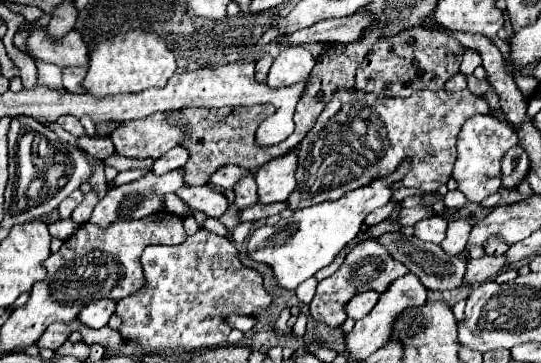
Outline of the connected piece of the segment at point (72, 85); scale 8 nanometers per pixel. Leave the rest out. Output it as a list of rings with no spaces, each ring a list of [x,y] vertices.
[[[81,66],[63,68],[63,86],[65,86],[65,90],[75,92],[75,94],[83,94],[81,80],[85,78],[85,72],[87,72],[85,66],[83,66],[83,68],[81,68]]]

